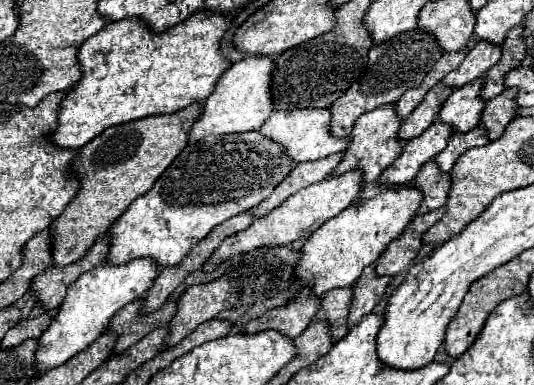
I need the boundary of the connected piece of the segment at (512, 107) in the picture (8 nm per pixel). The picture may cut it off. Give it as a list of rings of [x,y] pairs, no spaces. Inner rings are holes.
[[[516,88],[504,90],[496,98],[486,102],[486,108],[482,110],[480,116],[480,126],[484,126],[488,140],[498,140],[506,128],[506,124],[514,118],[516,114]]]

